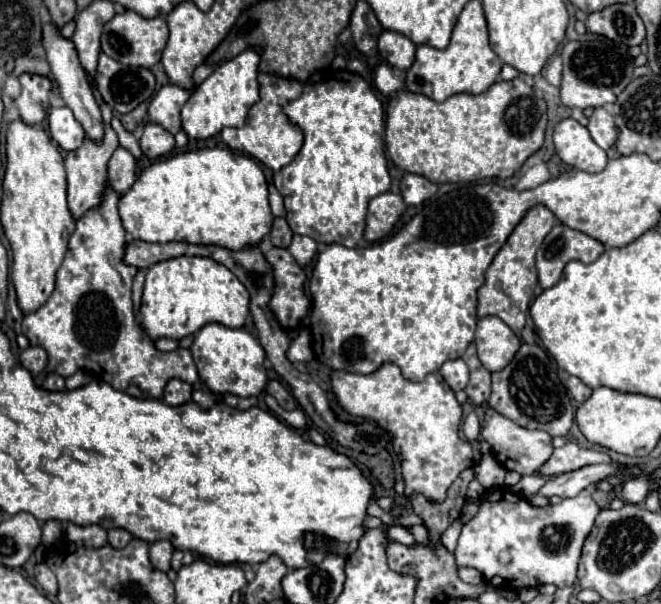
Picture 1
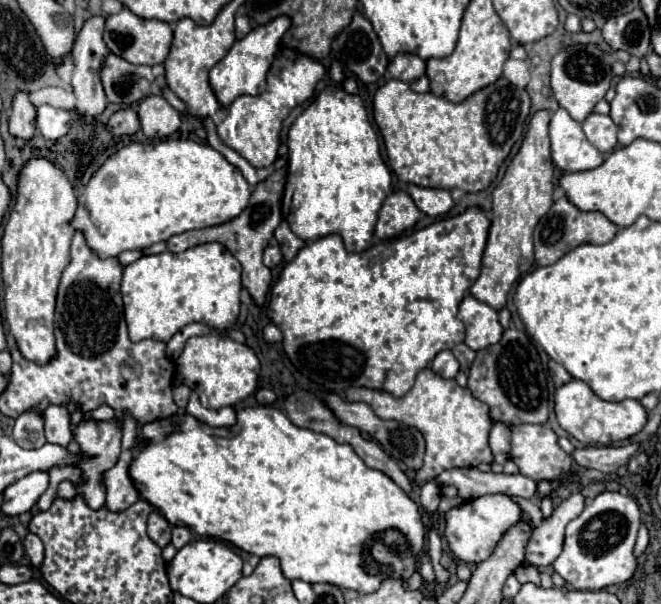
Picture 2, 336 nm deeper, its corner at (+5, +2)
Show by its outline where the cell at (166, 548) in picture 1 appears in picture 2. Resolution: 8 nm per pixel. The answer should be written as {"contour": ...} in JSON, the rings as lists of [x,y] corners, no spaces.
{"contour":[[[151,511],[149,515],[149,521],[147,521],[147,533],[149,537],[159,545],[159,547],[165,547],[169,541],[171,541],[171,525],[169,521],[159,513],[159,511]]]}

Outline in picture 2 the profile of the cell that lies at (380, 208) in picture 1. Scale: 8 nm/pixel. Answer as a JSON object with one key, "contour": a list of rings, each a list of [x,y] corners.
{"contour":[[[395,191],[385,199],[379,211],[375,235],[379,239],[397,237],[403,231],[411,229],[419,221],[419,217],[421,217],[421,211],[419,209],[415,211],[413,199],[405,191]]]}

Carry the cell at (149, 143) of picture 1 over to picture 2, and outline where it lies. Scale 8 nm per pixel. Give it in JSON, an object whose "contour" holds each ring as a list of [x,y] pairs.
{"contour":[[[147,95],[139,103],[139,121],[147,137],[169,137],[181,125],[181,115],[161,95]]]}

